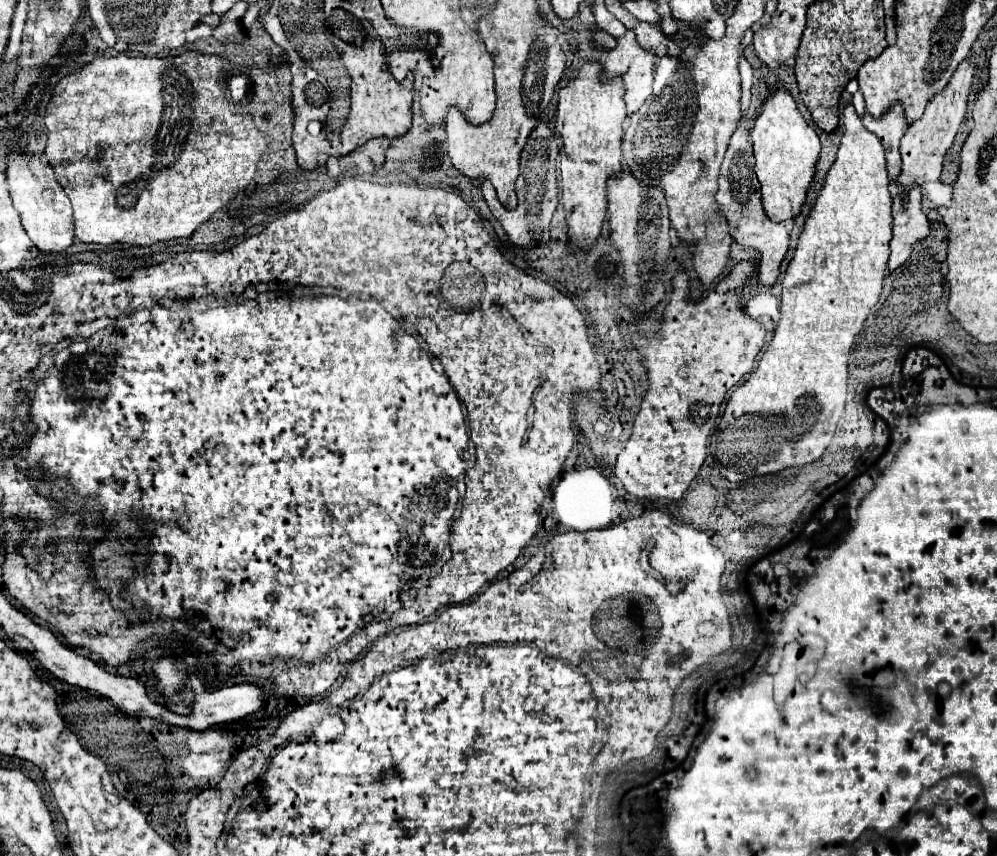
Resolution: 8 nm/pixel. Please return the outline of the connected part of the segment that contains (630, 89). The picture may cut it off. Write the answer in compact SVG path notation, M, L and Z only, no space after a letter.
M626 31L626 35L618 39L616 49L608 51L602 57L602 79L610 81L614 77L622 77L624 81L628 117L634 115L640 105L652 95L654 63L656 55L652 55L652 51L644 51L636 43L632 31Z

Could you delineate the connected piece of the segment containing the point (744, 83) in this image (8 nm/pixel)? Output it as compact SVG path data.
M742 56L740 59L739 73L741 77L742 107L744 107L744 113L746 113L746 111L748 111L751 102L753 68L744 56Z

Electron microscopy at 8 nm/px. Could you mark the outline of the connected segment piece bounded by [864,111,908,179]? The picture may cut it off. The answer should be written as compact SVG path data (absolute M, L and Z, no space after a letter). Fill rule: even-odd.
M892 111L892 115L884 115L884 119L872 119L868 113L864 117L864 127L874 133L884 151L886 151L886 169L888 169L888 177L896 179L900 175L900 139L904 135L904 131L908 129L904 123L904 115L900 115L900 111Z

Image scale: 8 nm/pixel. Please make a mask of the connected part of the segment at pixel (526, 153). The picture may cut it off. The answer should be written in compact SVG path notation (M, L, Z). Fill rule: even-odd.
M540 121L538 127L532 131L532 137L528 139L524 151L522 151L522 161L520 161L520 177L518 177L518 207L516 211L508 211L500 207L500 201L496 199L496 191L490 183L482 185L482 197L486 205L490 207L492 215L500 225L504 227L508 239L516 247L534 247L540 243L550 241L550 221L558 205L558 185L556 185L556 157L558 157L558 147L556 147L556 135L548 127L548 121Z

